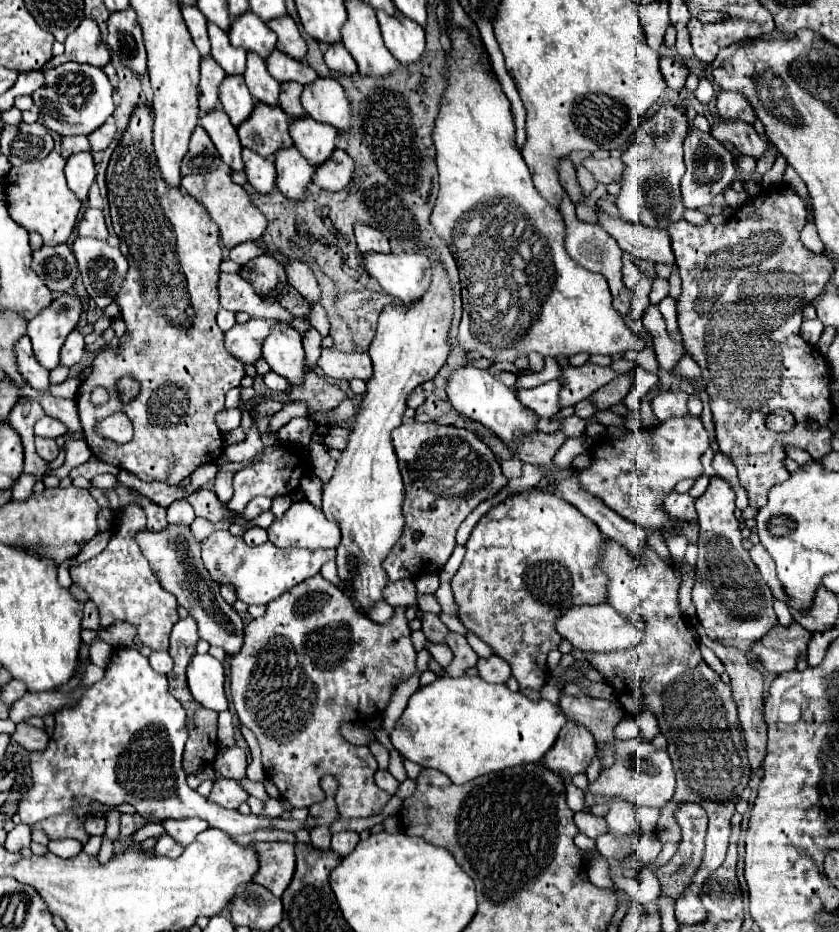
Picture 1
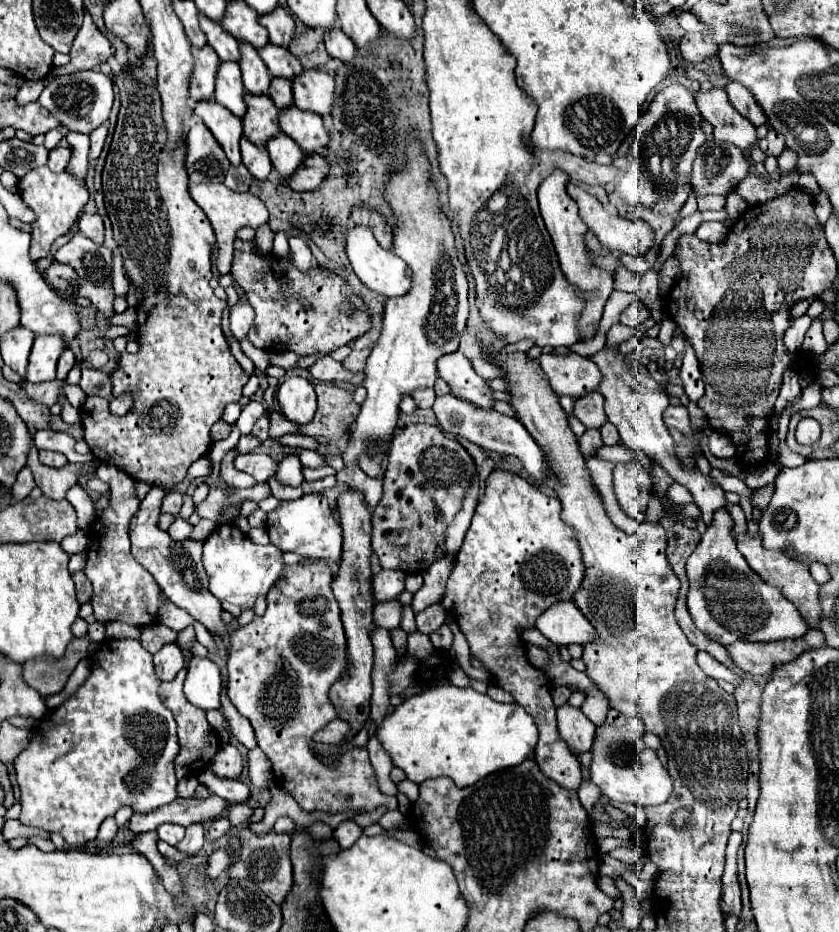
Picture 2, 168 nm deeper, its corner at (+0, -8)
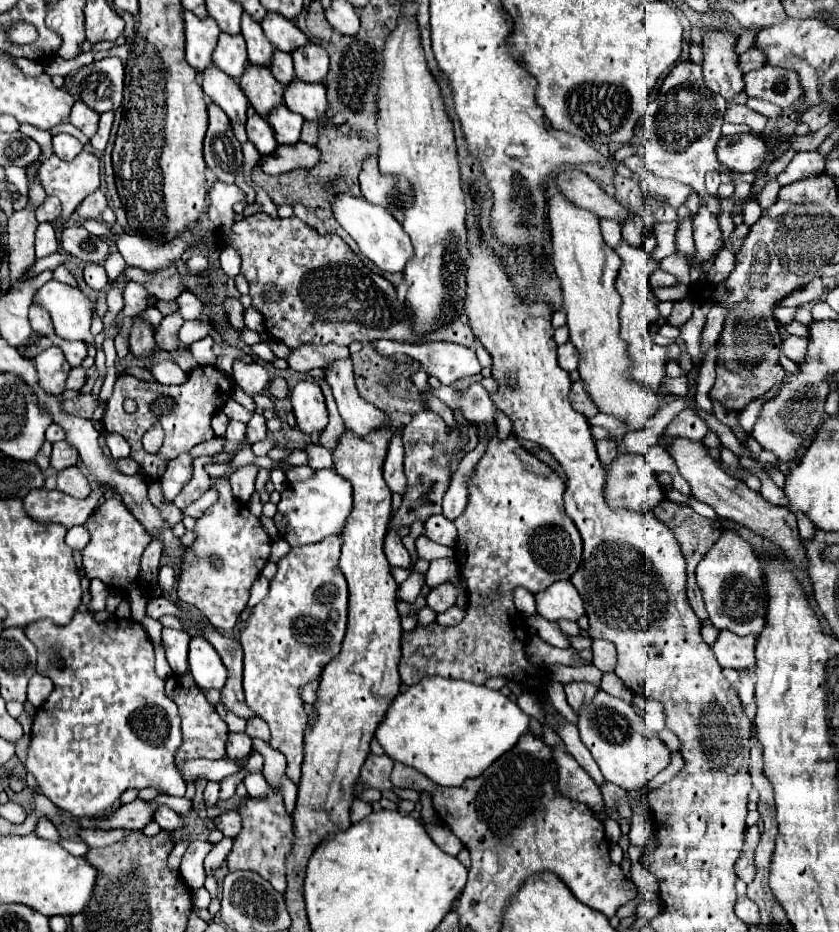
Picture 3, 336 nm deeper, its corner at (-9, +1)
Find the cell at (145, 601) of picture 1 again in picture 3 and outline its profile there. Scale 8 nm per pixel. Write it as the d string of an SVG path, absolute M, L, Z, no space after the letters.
M117 497L107 499L103 505L99 505L97 511L83 523L83 527L91 535L89 543L81 551L87 577L97 577L111 591L127 597L133 589L139 587L139 559L141 559L147 543L151 541L151 535L127 511L123 501L117 499Z

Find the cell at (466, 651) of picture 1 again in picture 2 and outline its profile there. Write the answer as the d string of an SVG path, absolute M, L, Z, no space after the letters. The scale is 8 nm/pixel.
M444 624L444 626L438 628L438 632L434 632L434 634L430 636L430 640L432 640L434 648L450 648L454 636L452 636L452 630Z

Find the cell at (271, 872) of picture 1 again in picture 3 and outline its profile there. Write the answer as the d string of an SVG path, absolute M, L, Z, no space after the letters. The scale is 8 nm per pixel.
M269 787L267 797L263 797L263 799L247 797L237 807L237 811L241 815L243 829L235 837L233 849L227 857L229 871L239 871L239 869L241 871L255 871L263 879L267 879L275 891L285 893L285 889L287 889L285 859L287 859L287 855L291 851L291 843L293 843L293 819L291 819L291 815L285 813L281 791L275 787Z

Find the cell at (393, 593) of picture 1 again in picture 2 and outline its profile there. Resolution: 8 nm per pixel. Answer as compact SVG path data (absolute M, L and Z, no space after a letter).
M380 570L372 580L372 590L374 590L376 602L396 600L404 592L404 578L406 578L404 572Z

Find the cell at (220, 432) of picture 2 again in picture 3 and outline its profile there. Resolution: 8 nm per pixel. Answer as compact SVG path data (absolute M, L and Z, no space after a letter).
M215 413L215 417L211 419L211 427L213 427L215 437L223 437L223 435L225 435L227 423L229 423L229 419L227 419L225 413Z

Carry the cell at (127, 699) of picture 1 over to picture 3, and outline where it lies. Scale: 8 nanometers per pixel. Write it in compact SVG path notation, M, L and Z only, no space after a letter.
M91 611L85 613L75 613L73 619L67 625L55 625L49 619L43 621L35 621L31 625L25 627L25 635L29 637L29 641L33 641L33 645L39 651L39 659L37 659L37 673L45 675L53 681L55 689L49 695L49 699L37 709L35 721L33 721L33 731L31 731L31 747L29 747L29 757L27 757L27 771L31 771L39 783L39 787L43 789L43 795L47 799L51 799L59 809L77 815L77 817L103 817L105 813L109 813L109 809L113 807L113 803L121 797L121 793L129 787L135 789L143 789L143 787L155 787L159 791L165 791L167 795L175 795L175 797L183 797L185 795L185 781L179 777L179 771L175 769L175 751L181 743L181 719L177 715L177 707L175 703L165 695L165 681L159 679L155 675L155 655L153 655L153 643L149 641L145 629L139 623L133 621L121 621L117 623L113 635L109 633L99 633L99 621L95 621L95 615Z

